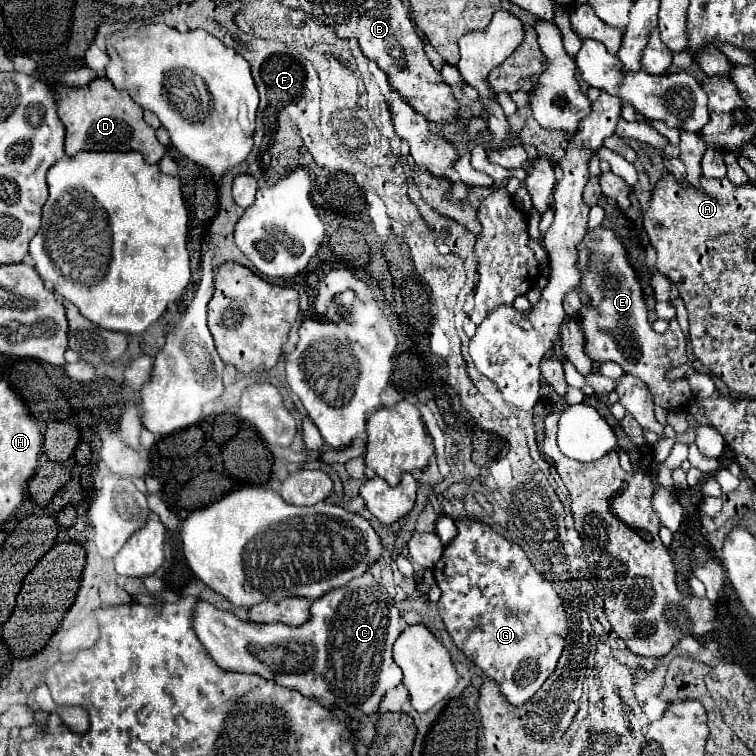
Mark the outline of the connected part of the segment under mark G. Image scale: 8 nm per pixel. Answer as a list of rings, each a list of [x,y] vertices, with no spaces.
[[[459,520],[455,524],[459,534],[455,540],[451,540],[449,546],[445,546],[441,560],[433,568],[437,586],[441,588],[441,598],[437,602],[439,614],[457,648],[499,684],[501,694],[509,704],[521,706],[553,674],[557,660],[565,648],[569,624],[563,600],[553,590],[549,580],[545,580],[533,568],[527,554],[515,542],[505,540],[491,526],[477,520]]]

